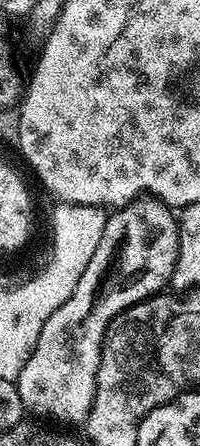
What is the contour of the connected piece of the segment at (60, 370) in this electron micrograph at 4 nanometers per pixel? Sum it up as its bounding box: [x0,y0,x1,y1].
[16,194,179,423]

